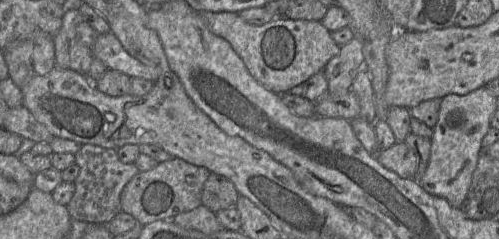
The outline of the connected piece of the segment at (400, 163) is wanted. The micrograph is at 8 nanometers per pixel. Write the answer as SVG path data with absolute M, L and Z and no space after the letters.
M404 141L396 142L390 148L379 151L375 157L385 168L401 178L416 178L417 158Z

